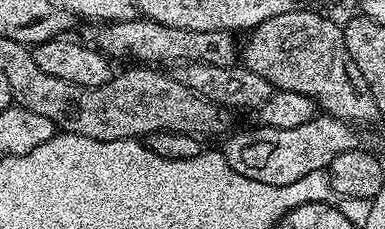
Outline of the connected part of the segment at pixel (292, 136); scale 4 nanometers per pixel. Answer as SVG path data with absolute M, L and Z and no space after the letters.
M317 114L305 122L305 126L289 126L289 130L254 127L224 135L221 151L225 162L229 162L237 174L245 174L245 178L253 178L253 182L266 182L268 186L289 186L305 178L305 174L330 169L333 158L361 144L360 129L356 125L326 114Z

